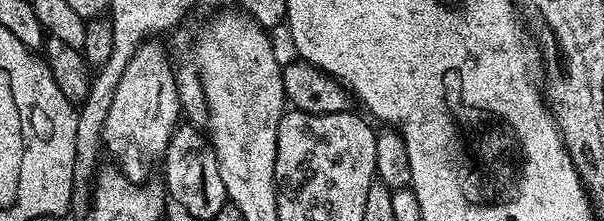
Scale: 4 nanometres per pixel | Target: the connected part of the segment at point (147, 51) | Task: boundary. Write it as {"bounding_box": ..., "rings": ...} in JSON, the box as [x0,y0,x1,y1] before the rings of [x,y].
{"bounding_box":[101,38,183,182],"rings":[[[149,38],[135,50],[127,63],[111,110],[107,110],[107,122],[103,122],[101,143],[106,153],[113,155],[122,172],[134,182],[150,179],[153,163],[160,161],[167,150],[167,142],[177,129],[183,113],[177,93],[175,64],[169,61],[160,39]]]}

